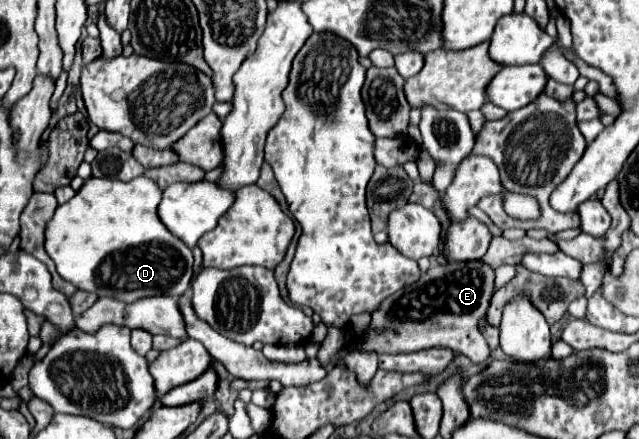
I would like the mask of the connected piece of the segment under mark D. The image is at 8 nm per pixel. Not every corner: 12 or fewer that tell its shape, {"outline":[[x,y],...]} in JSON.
{"outline":[[89,178],[45,228],[63,280],[179,298],[193,254],[161,190]]}

